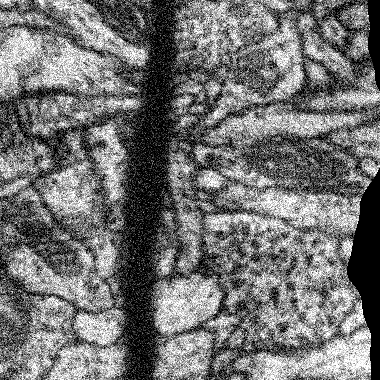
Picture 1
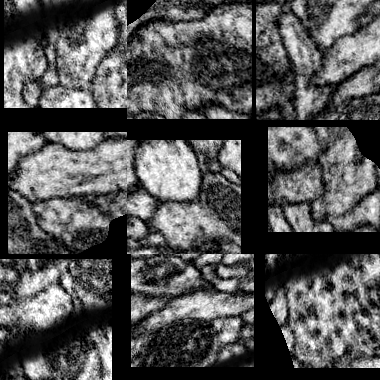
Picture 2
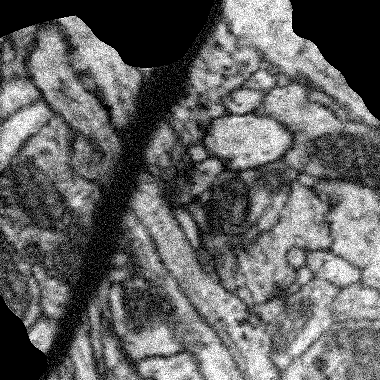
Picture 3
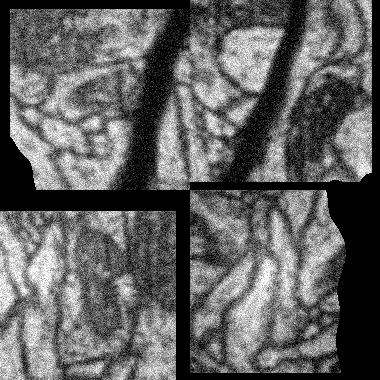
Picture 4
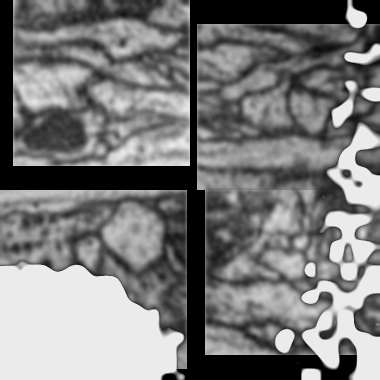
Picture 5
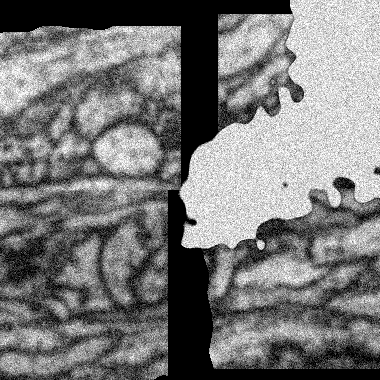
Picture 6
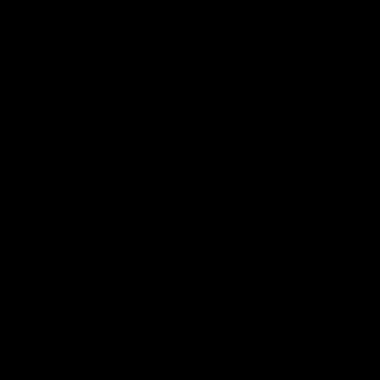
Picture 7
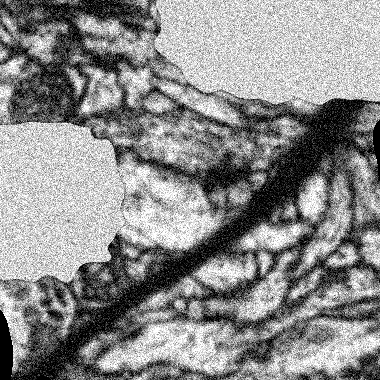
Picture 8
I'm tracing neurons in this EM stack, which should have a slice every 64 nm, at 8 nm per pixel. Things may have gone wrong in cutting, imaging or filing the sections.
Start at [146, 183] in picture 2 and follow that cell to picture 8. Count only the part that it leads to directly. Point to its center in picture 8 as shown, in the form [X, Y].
[223, 276]

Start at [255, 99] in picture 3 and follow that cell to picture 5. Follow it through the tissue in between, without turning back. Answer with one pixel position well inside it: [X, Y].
[89, 252]

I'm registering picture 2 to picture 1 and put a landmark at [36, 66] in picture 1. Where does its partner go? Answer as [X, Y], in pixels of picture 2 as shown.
[284, 150]

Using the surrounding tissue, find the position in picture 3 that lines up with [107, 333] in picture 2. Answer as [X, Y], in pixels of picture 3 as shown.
[250, 250]

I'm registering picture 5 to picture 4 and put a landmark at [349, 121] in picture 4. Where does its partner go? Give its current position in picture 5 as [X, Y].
[40, 103]

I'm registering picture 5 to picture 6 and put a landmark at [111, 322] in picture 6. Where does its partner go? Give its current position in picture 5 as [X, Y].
[285, 57]

